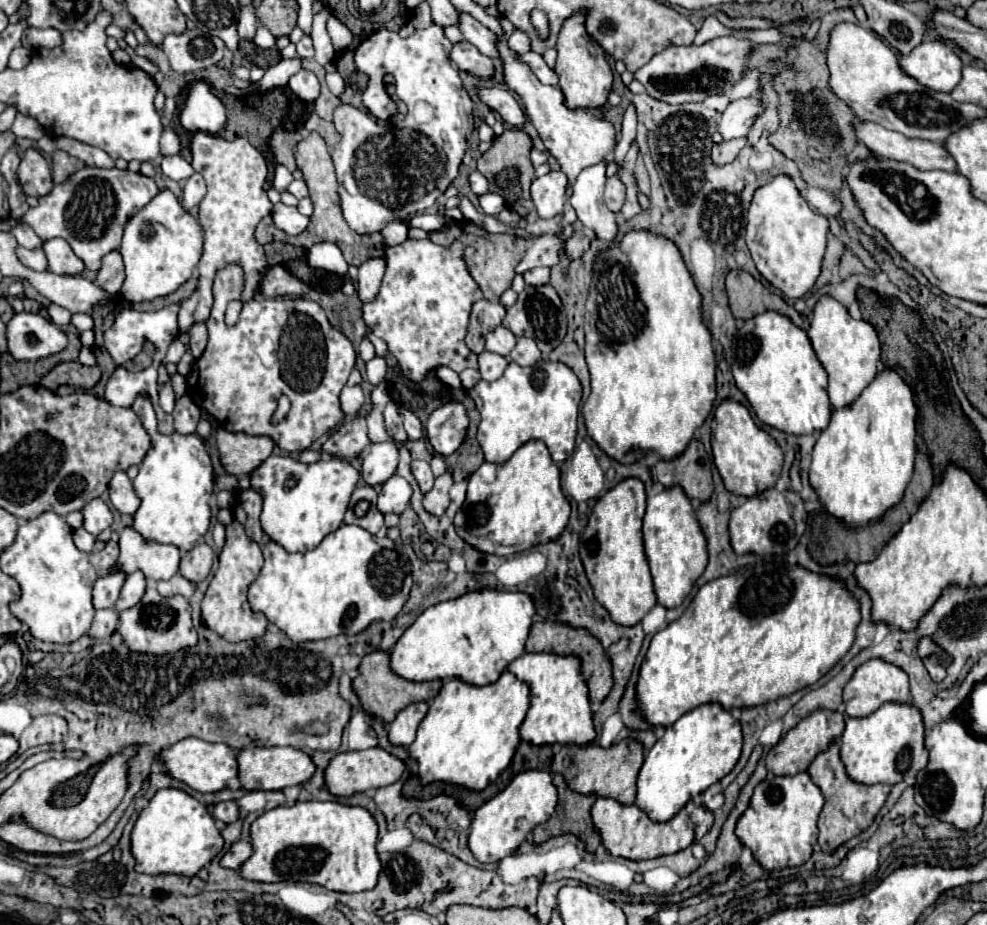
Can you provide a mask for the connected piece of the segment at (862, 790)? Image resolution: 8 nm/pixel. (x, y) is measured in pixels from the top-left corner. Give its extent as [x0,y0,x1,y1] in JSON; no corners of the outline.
[807,744,891,854]

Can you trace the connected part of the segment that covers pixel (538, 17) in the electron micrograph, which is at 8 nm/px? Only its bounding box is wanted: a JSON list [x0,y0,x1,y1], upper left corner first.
[531,10,549,40]

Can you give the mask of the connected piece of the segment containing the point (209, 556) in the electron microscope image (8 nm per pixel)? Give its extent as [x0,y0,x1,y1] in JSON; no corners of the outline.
[179,542,214,584]

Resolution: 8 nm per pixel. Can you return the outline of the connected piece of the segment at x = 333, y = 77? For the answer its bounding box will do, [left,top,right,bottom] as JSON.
[325,72,345,96]

